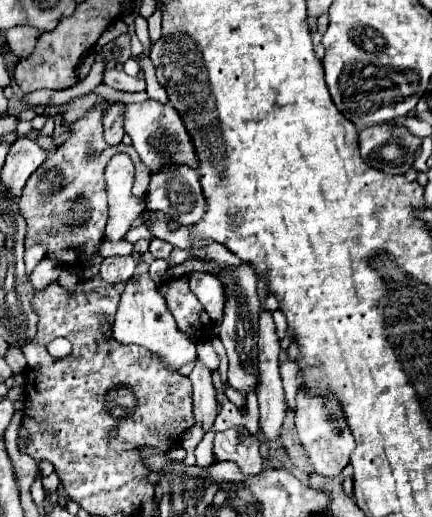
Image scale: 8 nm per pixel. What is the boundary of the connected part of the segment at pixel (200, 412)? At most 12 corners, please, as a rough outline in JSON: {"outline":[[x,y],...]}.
{"outline":[[198,360],[192,382],[194,418],[210,432],[216,418],[212,370]]}

